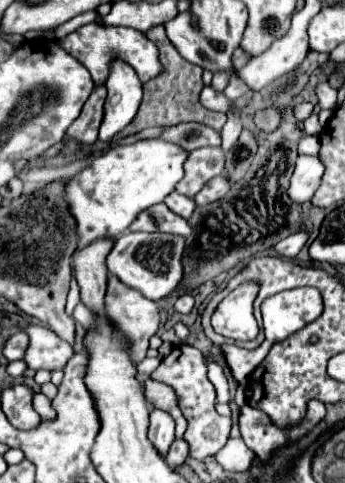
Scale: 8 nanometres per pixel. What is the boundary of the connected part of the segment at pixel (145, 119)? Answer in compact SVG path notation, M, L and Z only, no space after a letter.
M156 26L156 28L148 30L146 36L156 44L156 48L160 52L162 72L156 78L152 78L148 84L144 84L144 100L142 100L142 106L140 106L136 118L132 120L132 124L128 124L128 130L122 130L114 140L118 142L122 138L138 134L144 128L174 126L174 124L180 124L180 122L202 122L206 126L212 126L214 130L222 130L222 126L226 124L226 114L212 112L212 110L208 110L200 104L200 92L204 88L202 68L196 66L196 64L190 64L188 60L184 60L176 52L176 48L172 46L172 42L168 40L168 36L164 32L164 26Z

